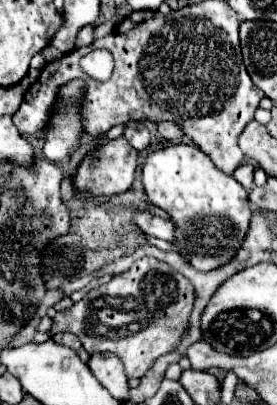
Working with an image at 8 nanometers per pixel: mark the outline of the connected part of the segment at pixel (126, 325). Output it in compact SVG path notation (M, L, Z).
M147 256L137 260L127 272L113 276L109 284L91 290L81 302L73 304L73 308L65 312L57 312L57 316L53 318L51 334L73 332L75 336L79 336L83 348L89 354L113 352L125 364L127 378L141 378L151 368L155 358L171 352L177 346L177 342L187 330L187 318L191 312L191 306L193 306L193 286L189 284L189 280L183 274L175 272L169 264Z

